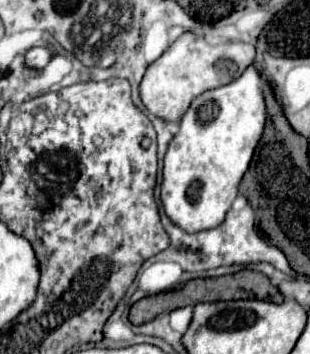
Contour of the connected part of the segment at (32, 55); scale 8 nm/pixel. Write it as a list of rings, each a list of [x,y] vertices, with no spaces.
[[[35,46],[25,54],[25,62],[31,68],[45,68],[49,60],[51,60],[51,50],[43,46]]]

